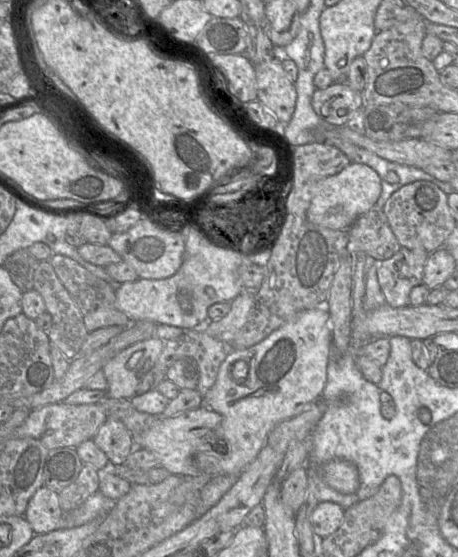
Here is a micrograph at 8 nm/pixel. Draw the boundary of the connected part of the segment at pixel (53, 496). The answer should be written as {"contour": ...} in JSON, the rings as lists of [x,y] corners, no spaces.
{"contour":[[[43,486],[30,499],[24,517],[36,535],[59,529],[63,514],[59,494]]]}

